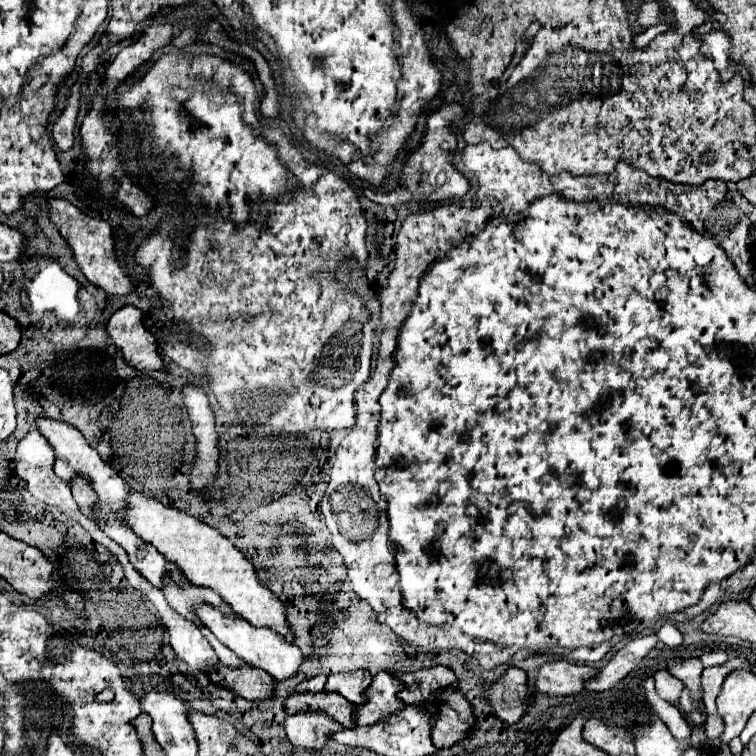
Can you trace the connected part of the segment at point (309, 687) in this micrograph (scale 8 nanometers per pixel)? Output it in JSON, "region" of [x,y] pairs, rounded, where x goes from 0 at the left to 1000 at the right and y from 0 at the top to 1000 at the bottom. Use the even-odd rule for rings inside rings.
{"region":[[[418,893],[418,896],[410,896],[410,898],[402,898],[392,911],[394,914],[426,914],[429,911],[429,893]]]}

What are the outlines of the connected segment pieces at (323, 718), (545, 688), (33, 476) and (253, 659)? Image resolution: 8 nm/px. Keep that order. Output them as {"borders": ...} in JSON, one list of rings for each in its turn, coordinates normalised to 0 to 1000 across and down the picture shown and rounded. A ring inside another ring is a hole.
{"borders":[[[[402,940],[392,946],[378,946],[376,964],[386,985],[426,991],[434,972],[439,967],[450,967],[452,959],[426,940]]],[[[746,872],[722,874],[712,885],[712,896],[706,906],[714,917],[722,917],[722,919],[754,919],[754,917],[770,914],[772,898],[783,893],[788,893],[786,885],[757,880]]],[[[42,567],[26,586],[24,586],[24,597],[21,597],[21,626],[37,639],[37,649],[63,665],[63,668],[71,668],[74,673],[79,673],[82,679],[93,681],[95,687],[106,689],[106,692],[114,692],[114,684],[108,681],[106,671],[101,668],[98,657],[95,657],[95,649],[93,649],[93,642],[85,639],[82,634],[74,631],[71,626],[71,594],[69,589],[63,586],[63,581],[58,581],[58,575],[53,575],[50,567]]],[[[265,798],[257,811],[270,824],[270,829],[278,832],[286,840],[286,845],[291,851],[296,851],[302,858],[307,858],[320,874],[325,874],[325,877],[331,877],[336,882],[349,885],[352,890],[357,890],[365,898],[378,898],[378,896],[384,896],[386,890],[394,888],[397,872],[399,872],[397,858],[392,853],[381,851],[362,832],[357,832],[357,829],[336,829],[336,827],[331,827],[325,819],[320,819],[312,811],[296,813],[288,803],[283,803],[278,798]]]]}

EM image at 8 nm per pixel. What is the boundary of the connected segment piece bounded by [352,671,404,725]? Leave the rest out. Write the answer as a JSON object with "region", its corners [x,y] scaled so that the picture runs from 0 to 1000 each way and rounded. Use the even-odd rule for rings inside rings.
{"region":[[[503,888],[492,896],[489,909],[479,917],[484,930],[471,933],[466,948],[471,959],[492,959],[500,956],[505,948],[513,948],[519,940],[526,940],[534,935],[534,930],[526,925],[526,914],[532,911],[532,903],[513,893],[511,888]]]}

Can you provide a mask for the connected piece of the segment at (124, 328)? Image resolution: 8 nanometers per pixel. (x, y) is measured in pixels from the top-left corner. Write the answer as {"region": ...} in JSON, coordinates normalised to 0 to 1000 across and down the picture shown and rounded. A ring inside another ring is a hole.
{"region":[[[161,406],[140,427],[143,446],[161,464],[164,478],[177,488],[214,488],[209,451],[193,440],[185,409]]]}

